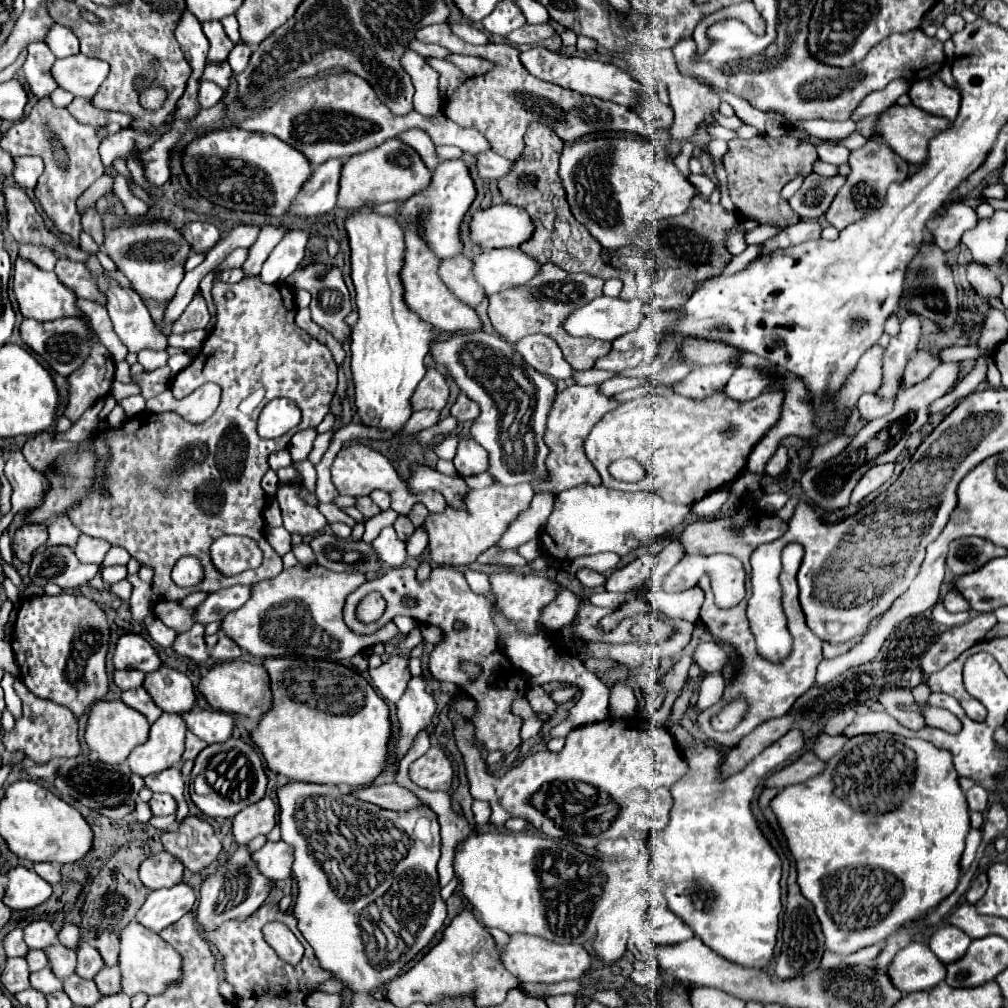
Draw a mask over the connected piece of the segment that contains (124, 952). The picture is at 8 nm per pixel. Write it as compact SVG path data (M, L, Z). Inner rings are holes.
M132 922L120 934L120 970L122 970L122 990L128 996L144 992L148 996L162 994L170 984L182 978L182 956L160 938L160 934L148 930L146 926Z

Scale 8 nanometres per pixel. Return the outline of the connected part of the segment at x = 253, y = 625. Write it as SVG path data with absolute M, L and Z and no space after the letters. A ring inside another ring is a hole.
M298 562L292 568L284 568L276 578L254 584L250 600L242 608L226 614L220 622L220 630L256 658L304 654L348 662L354 654L364 652L374 644L386 644L400 632L394 622L388 622L376 634L368 636L354 634L346 626L342 618L346 598L364 582L366 576L362 572L332 572L318 564L302 566Z

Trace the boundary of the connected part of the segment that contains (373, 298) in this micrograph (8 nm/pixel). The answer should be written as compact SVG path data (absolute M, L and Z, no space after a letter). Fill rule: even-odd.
M362 206L350 212L350 216L344 220L344 228L348 232L350 240L350 262L352 262L352 282L356 288L356 306L358 306L358 322L352 326L352 374L354 374L354 386L356 386L356 406L358 416L362 424L374 426L374 428L390 428L394 434L406 424L406 420L412 416L410 408L410 396L422 376L426 374L424 356L430 350L430 344L436 336L436 326L424 322L414 310L408 308L404 302L404 284L400 280L400 270L404 266L404 232L396 218L384 216L374 212L372 206ZM392 284L394 292L402 290L402 298L394 296L392 300Z

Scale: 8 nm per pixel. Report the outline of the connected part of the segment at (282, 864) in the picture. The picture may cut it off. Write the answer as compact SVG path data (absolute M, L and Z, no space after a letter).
M266 842L252 860L268 880L286 880L290 878L292 866L292 848L286 842Z

